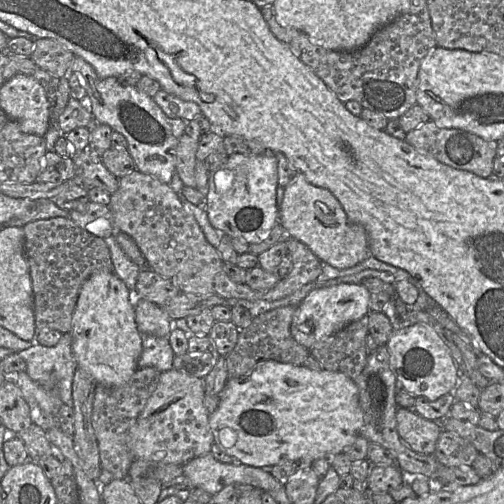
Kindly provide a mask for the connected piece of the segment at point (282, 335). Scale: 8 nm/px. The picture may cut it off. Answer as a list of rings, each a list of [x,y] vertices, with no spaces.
[[[283,306],[265,312],[251,321],[250,325],[240,329],[238,341],[226,356],[228,379],[238,378],[248,373],[257,363],[274,360],[294,365],[303,365],[310,350],[299,344],[291,334],[291,324],[297,306]]]

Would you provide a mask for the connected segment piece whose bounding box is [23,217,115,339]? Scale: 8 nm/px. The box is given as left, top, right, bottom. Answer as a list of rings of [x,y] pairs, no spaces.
[[[56,217],[23,226],[24,252],[34,295],[35,339],[38,333],[72,330],[72,318],[82,285],[99,271],[115,273],[105,240],[79,227],[70,218]]]

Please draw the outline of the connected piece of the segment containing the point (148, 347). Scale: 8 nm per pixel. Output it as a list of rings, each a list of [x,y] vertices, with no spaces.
[[[141,333],[141,339],[143,349],[138,368],[154,367],[160,372],[173,369],[175,354],[167,337]]]

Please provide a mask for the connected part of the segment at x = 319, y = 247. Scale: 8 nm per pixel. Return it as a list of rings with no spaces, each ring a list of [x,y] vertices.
[[[302,173],[284,188],[279,224],[288,236],[303,243],[319,260],[334,268],[352,268],[370,257],[365,228],[349,220],[339,200],[328,189],[312,185]]]

